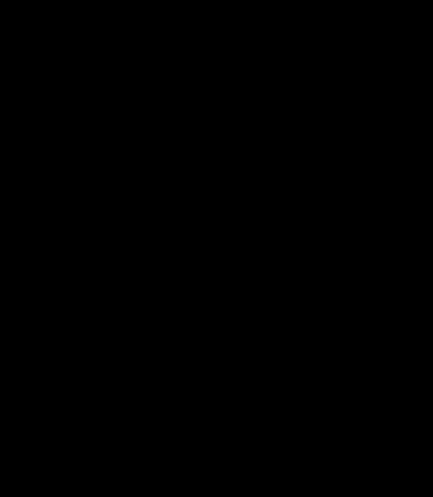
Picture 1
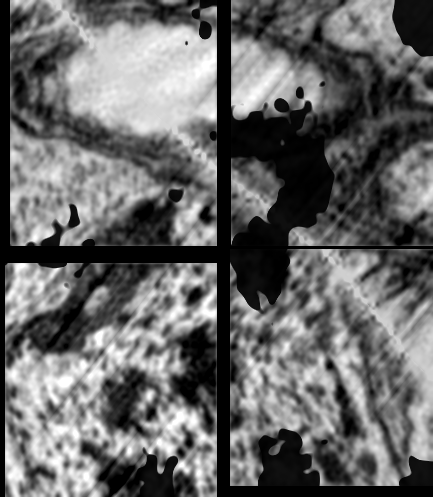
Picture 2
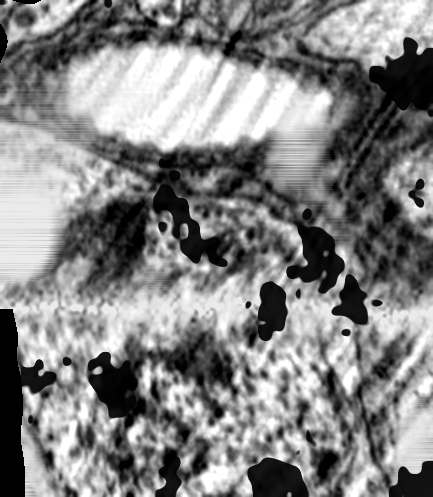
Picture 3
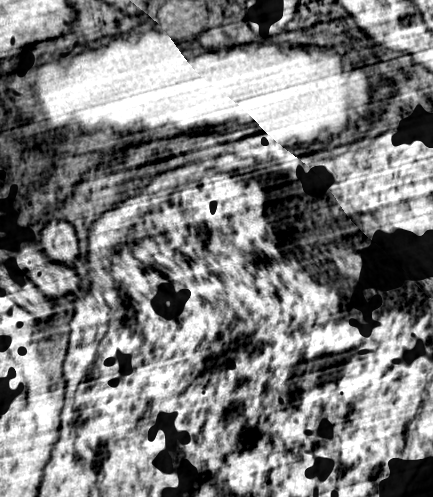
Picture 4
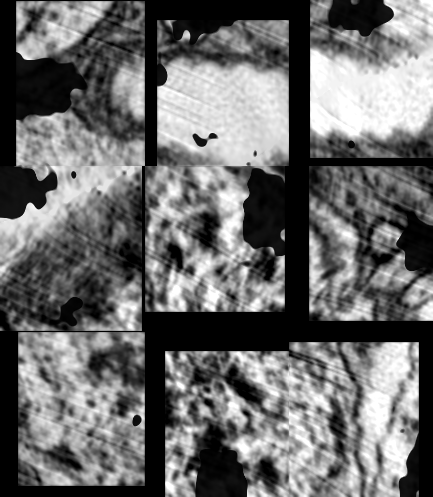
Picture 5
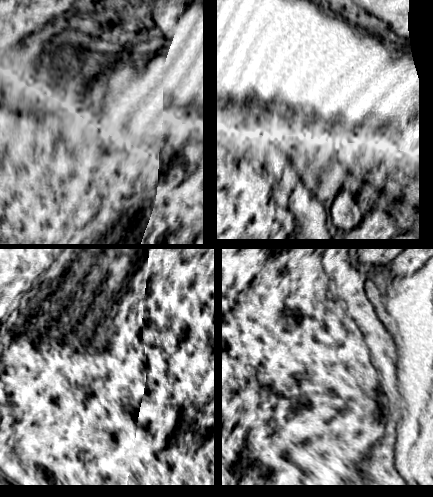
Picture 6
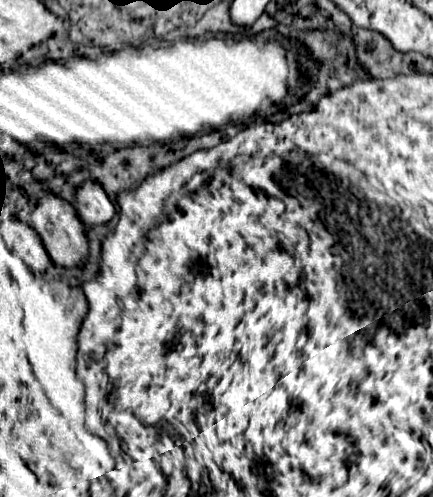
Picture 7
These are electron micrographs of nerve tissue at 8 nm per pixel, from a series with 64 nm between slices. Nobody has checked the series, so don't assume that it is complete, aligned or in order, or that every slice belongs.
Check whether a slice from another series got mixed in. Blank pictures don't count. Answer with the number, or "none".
none

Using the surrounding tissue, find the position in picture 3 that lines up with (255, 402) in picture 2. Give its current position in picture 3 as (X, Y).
(243, 401)

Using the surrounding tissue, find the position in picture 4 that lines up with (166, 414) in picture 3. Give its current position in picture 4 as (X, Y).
(257, 398)

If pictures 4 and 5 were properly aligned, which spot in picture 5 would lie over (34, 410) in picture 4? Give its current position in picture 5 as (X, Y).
(383, 432)

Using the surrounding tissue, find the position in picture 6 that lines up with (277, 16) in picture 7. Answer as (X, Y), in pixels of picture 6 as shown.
(153, 42)

